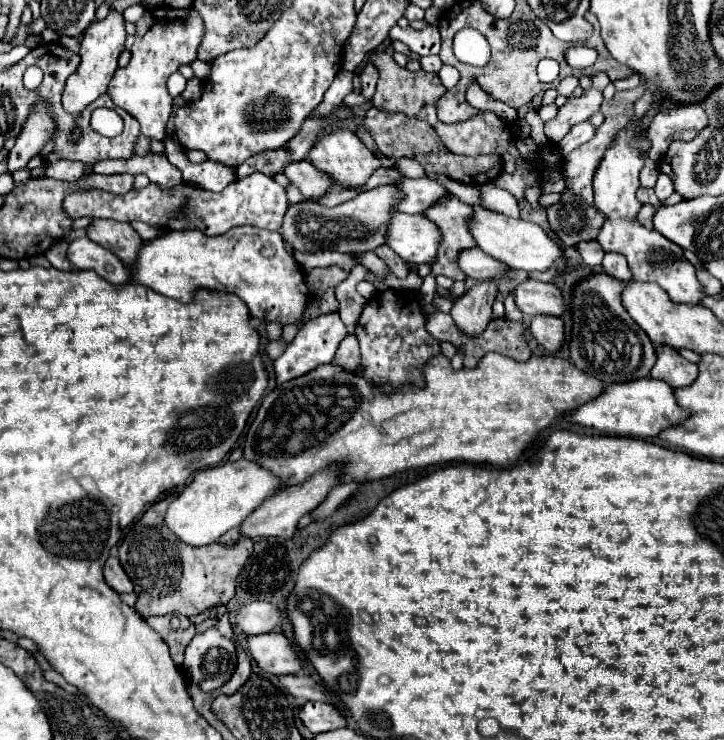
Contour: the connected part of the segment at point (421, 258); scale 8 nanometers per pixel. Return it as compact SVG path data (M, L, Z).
M392 212L386 230L386 246L390 246L402 260L410 264L432 264L436 240L440 240L440 232L436 232L436 226L430 220L424 220L424 216Z

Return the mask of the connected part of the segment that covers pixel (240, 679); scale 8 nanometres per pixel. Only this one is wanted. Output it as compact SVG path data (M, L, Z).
M238 648L238 666L236 666L236 672L232 676L232 680L228 680L228 684L224 684L224 688L220 688L220 694L234 694L238 692L238 688L242 688L242 684L250 678L252 674L252 666L250 666L250 656Z

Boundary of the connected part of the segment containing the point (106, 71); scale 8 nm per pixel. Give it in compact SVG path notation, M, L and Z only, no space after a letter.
M110 10L110 14L100 20L92 22L82 36L82 48L80 48L80 68L76 74L72 74L66 82L64 94L62 94L62 104L68 114L80 114L90 102L94 102L98 96L102 96L108 88L108 82L112 80L116 68L118 68L118 56L124 50L126 42L126 28L124 28L124 18L118 10Z

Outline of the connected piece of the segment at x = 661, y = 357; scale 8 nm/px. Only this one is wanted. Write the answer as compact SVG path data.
M668 346L656 348L656 364L652 368L652 378L670 384L672 388L690 386L698 376L698 366L680 356L678 350Z

